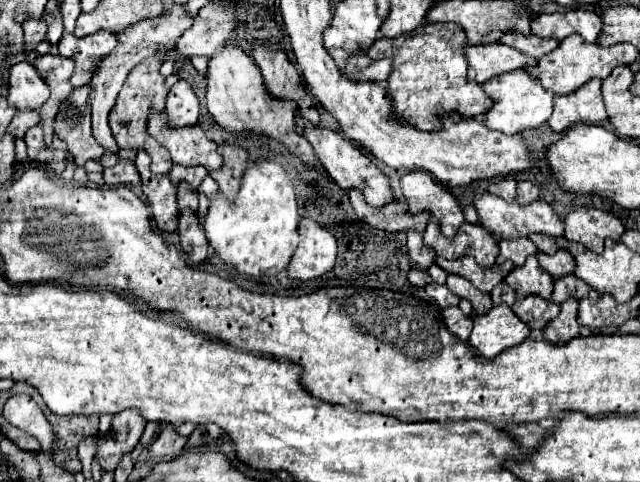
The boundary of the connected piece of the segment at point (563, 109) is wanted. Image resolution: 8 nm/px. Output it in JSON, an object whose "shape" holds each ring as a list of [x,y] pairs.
{"shape":[[[589,80],[575,92],[567,96],[555,96],[555,108],[547,124],[555,132],[563,132],[573,124],[599,124],[607,120],[603,98],[601,98],[601,80]]]}

